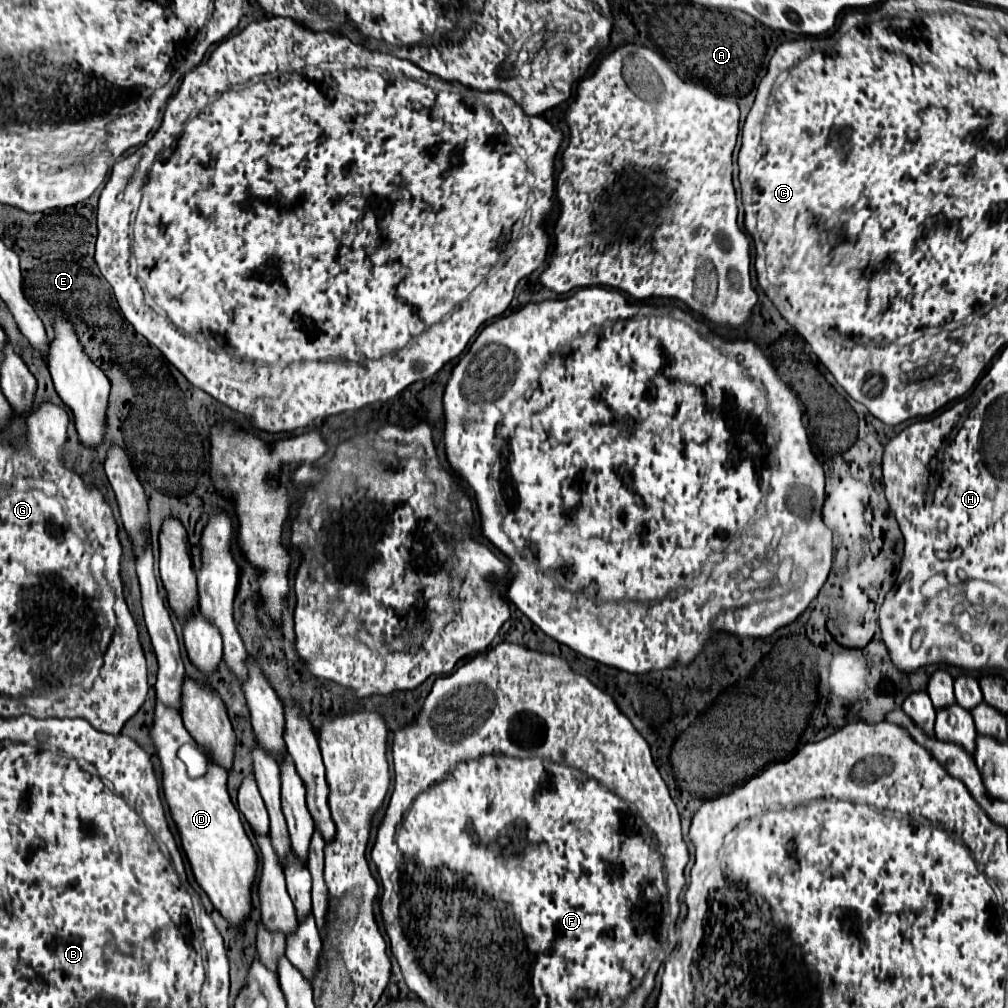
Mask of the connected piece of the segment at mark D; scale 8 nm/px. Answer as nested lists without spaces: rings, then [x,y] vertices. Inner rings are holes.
[[[157,701],[155,707],[155,719],[151,727],[151,737],[157,747],[157,757],[163,767],[163,789],[165,799],[171,809],[171,817],[175,819],[179,833],[181,833],[181,845],[183,851],[191,863],[195,881],[199,887],[209,895],[213,907],[237,929],[243,929],[245,921],[251,915],[251,887],[257,877],[259,857],[249,841],[243,823],[241,813],[235,809],[235,805],[229,799],[227,793],[227,773],[223,767],[209,761],[209,767],[205,775],[193,779],[187,775],[181,759],[177,757],[177,751],[181,745],[197,745],[193,737],[187,733],[181,715],[175,709],[169,709]]]

